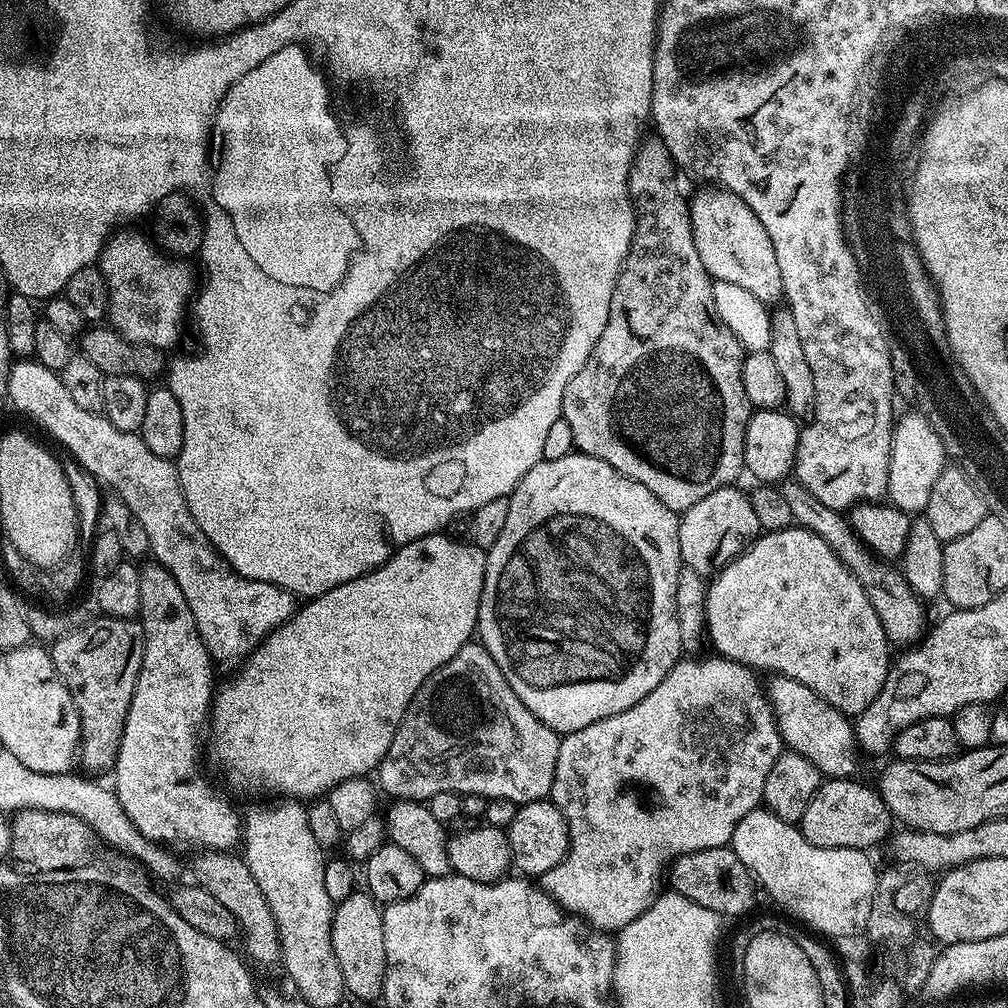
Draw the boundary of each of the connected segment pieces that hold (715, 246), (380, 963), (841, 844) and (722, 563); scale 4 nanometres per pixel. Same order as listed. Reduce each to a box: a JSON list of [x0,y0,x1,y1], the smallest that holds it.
[[690,190,784,306],[332,890,386,1001],[798,778,894,850],[678,486,761,578]]

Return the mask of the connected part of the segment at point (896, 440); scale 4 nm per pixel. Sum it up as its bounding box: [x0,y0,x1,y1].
[886,414,946,514]

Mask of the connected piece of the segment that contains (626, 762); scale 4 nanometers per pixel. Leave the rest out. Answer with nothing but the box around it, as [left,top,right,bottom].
[538,654,786,934]

